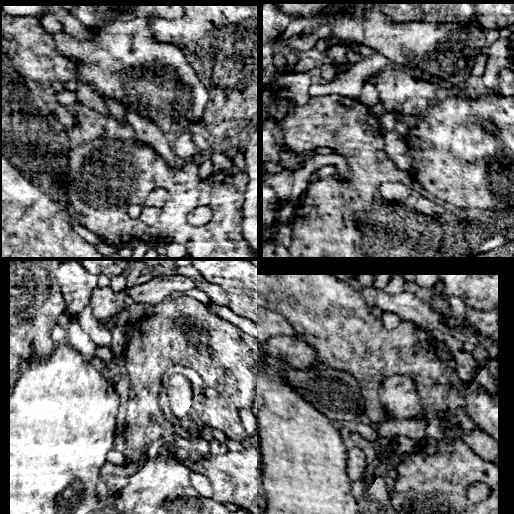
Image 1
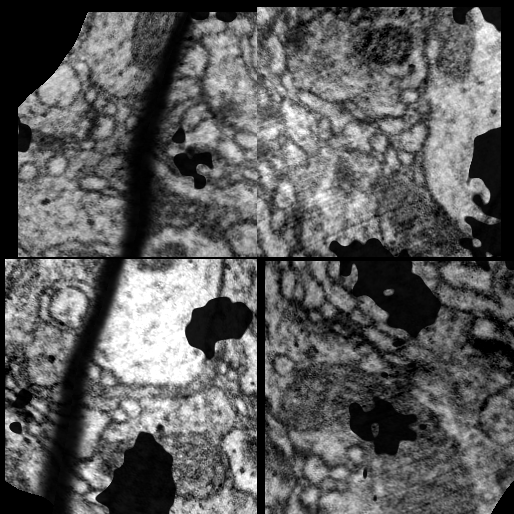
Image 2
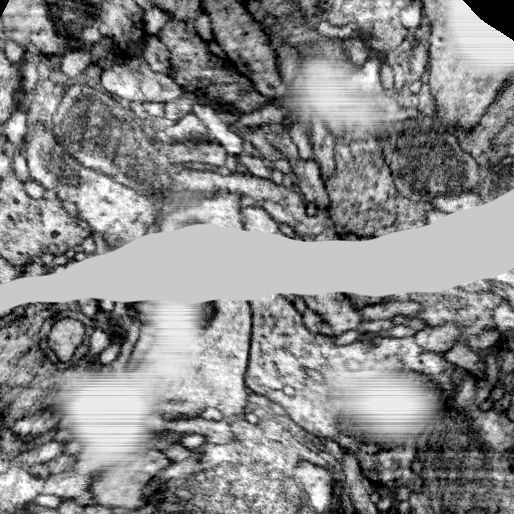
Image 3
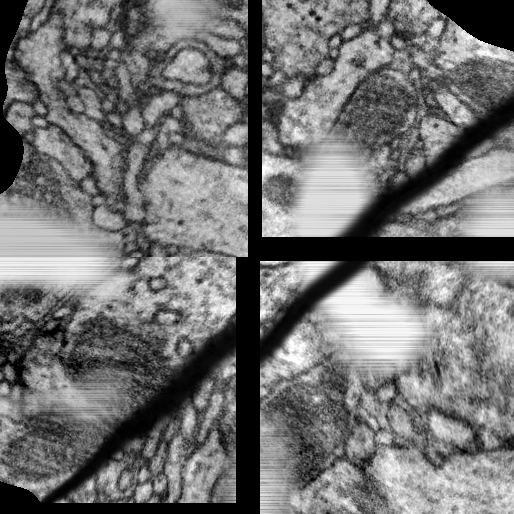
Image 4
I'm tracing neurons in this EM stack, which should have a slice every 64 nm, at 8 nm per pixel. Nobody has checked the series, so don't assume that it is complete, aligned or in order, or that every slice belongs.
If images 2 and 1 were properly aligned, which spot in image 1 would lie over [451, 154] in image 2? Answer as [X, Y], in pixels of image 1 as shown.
[320, 461]

